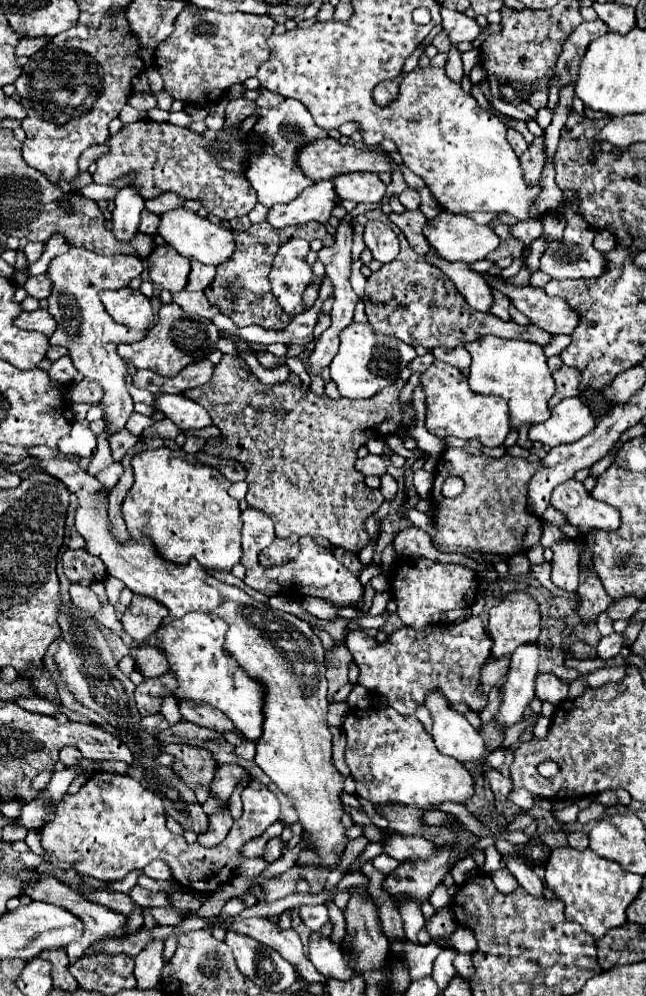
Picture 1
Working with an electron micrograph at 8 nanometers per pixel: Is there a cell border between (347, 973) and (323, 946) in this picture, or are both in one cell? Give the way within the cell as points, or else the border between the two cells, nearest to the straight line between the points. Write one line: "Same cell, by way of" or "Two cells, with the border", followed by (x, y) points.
Same cell, by way of (329, 962)

